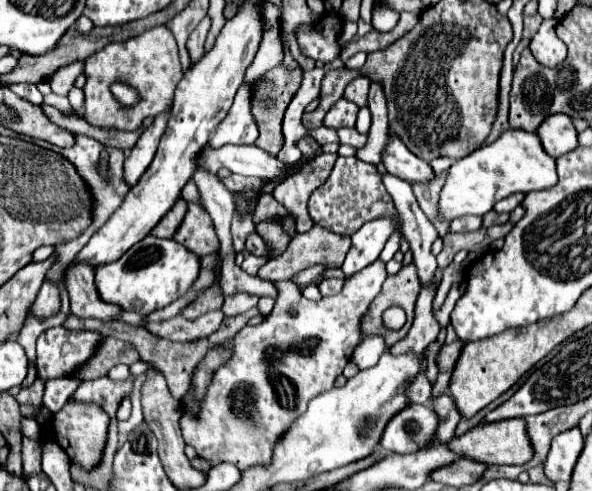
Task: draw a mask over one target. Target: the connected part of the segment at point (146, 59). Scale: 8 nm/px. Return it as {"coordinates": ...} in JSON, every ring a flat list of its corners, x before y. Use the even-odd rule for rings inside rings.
{"coordinates":[[156,26,126,42,112,42,104,46,100,52,94,52,92,56,88,56,84,60,84,76,86,76,86,86,84,86,86,122,96,128,136,130,142,126,142,122,148,116,154,118,160,112,170,110,172,92,176,90,176,84,182,80,184,72,180,68,174,36,166,26],[116,80,120,82,126,80,130,86,138,88,140,102,136,106,124,108,116,102,116,98,112,98,110,84]]}

